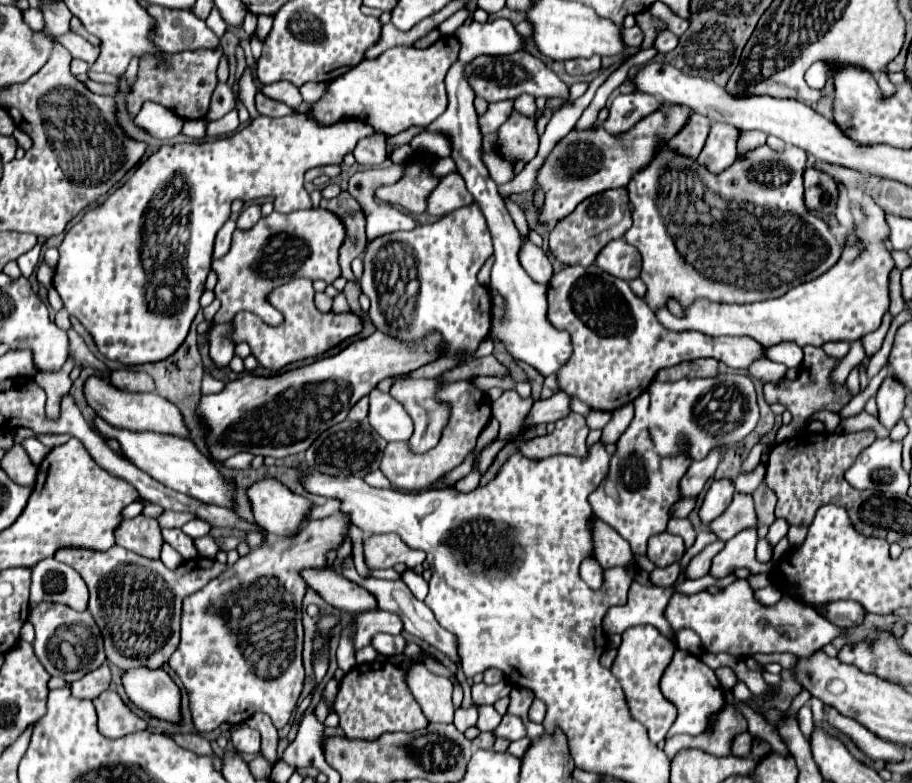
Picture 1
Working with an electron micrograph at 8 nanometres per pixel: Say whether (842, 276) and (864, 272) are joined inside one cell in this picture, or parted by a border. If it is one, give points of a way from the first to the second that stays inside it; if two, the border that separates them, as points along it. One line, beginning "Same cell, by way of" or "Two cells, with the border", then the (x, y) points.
Same cell, by way of (851, 272)

